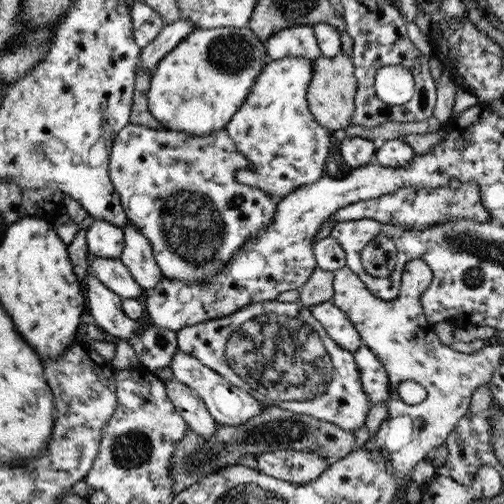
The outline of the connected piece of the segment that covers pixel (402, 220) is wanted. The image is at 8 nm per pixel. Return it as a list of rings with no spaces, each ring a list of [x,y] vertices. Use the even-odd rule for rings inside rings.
[[[462,182],[460,189],[451,190],[447,186],[438,188],[399,188],[386,196],[361,200],[354,204],[343,206],[338,209],[329,218],[335,223],[346,222],[347,220],[358,220],[371,218],[382,224],[391,224],[405,227],[414,227],[425,229],[427,226],[443,223],[448,219],[471,218],[476,222],[492,221],[491,216],[486,212],[482,201],[480,200],[480,189],[477,184]]]

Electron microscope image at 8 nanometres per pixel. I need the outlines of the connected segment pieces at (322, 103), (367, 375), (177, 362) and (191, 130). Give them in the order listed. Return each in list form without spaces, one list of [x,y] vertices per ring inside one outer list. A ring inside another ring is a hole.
[[[344,54],[326,58],[319,56],[313,62],[313,73],[307,88],[307,105],[312,116],[331,132],[346,130],[349,126],[349,118],[355,109],[355,94],[357,89],[357,78],[351,57]]]
[[[362,343],[357,351],[354,351],[354,362],[360,376],[360,384],[364,394],[368,396],[368,402],[373,405],[388,402],[390,400],[390,384],[386,370],[372,354],[366,343]]]
[[[177,348],[176,354],[170,364],[172,374],[178,379],[178,381],[188,388],[192,388],[206,405],[208,412],[211,414],[214,421],[222,426],[242,426],[246,424],[248,420],[256,418],[257,414],[263,411],[260,402],[254,396],[246,393],[244,389],[240,389],[234,384],[226,381],[226,378],[217,374],[214,370],[211,370],[208,366],[204,366],[202,362],[198,362],[198,359],[192,358],[190,354],[184,354],[183,350]]]
[[[246,26],[196,29],[166,54],[150,74],[147,94],[150,114],[164,128],[192,136],[222,130],[269,62],[264,41]]]

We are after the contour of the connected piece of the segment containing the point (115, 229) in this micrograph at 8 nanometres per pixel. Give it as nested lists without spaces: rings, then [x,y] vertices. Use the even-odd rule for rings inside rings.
[[[95,220],[86,232],[89,254],[112,260],[121,257],[125,243],[122,227],[107,220]]]

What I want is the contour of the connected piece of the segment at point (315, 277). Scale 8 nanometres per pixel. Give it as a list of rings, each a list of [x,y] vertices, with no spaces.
[[[316,267],[310,278],[298,289],[299,303],[310,308],[312,305],[330,301],[334,296],[333,271],[322,270]]]

